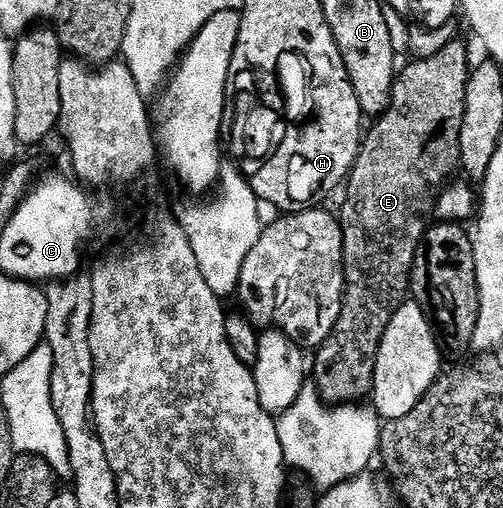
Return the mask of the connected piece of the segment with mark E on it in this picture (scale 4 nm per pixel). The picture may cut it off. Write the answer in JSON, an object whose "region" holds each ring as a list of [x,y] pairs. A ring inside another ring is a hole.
{"region":[[[458,37],[451,41],[451,45],[446,45],[442,51],[435,53],[435,57],[427,57],[426,59],[413,59],[409,61],[409,64],[404,64],[403,70],[398,74],[397,80],[393,83],[393,92],[391,93],[391,101],[389,102],[389,108],[379,116],[376,116],[373,128],[368,128],[367,134],[364,136],[361,151],[357,154],[357,160],[353,166],[353,170],[349,172],[349,178],[344,184],[343,192],[345,191],[345,204],[342,205],[341,211],[339,210],[339,218],[341,221],[341,228],[343,229],[343,261],[345,262],[345,295],[341,298],[341,312],[339,313],[339,321],[335,321],[335,329],[327,337],[327,341],[321,344],[320,347],[316,348],[315,355],[317,355],[317,360],[312,360],[311,363],[311,379],[315,384],[317,392],[321,394],[322,399],[325,400],[326,404],[329,405],[353,405],[358,401],[364,400],[361,399],[370,394],[373,390],[373,378],[375,377],[375,365],[377,364],[377,358],[379,357],[379,345],[383,341],[383,335],[387,333],[387,325],[391,325],[391,317],[395,317],[397,310],[406,303],[410,298],[410,279],[412,277],[412,265],[416,259],[416,251],[420,247],[420,243],[425,237],[425,232],[429,230],[431,226],[431,220],[434,218],[436,209],[437,209],[437,199],[440,197],[442,191],[445,190],[447,184],[454,178],[453,174],[458,174],[460,165],[461,165],[461,150],[459,149],[459,133],[463,133],[463,113],[465,112],[465,102],[467,101],[467,81],[469,80],[469,73],[471,70],[471,62],[469,63],[469,51],[465,48],[464,38]]]}

